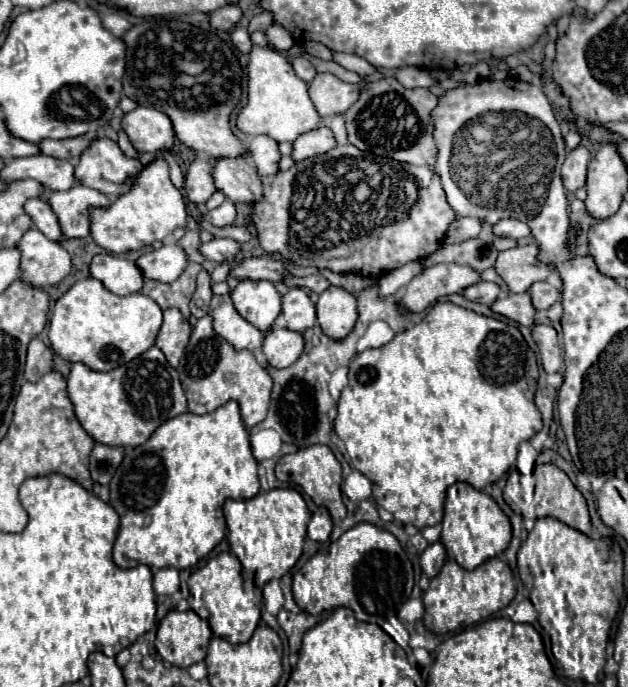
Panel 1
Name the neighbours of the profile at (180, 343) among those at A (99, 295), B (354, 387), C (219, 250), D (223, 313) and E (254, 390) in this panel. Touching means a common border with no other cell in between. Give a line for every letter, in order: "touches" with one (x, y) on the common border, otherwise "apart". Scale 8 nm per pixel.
A: touches (160, 327)
B: apart
C: apart
D: apart
E: touches (184, 349)

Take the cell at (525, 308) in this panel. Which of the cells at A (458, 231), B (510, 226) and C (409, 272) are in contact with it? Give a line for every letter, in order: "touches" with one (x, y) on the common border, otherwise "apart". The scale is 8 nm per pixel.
A: apart
B: apart
C: apart

